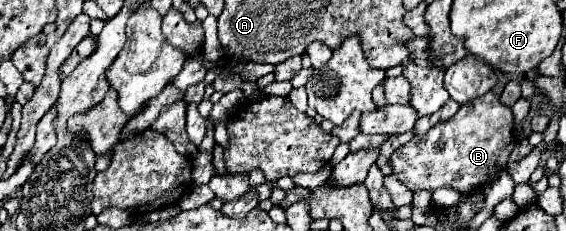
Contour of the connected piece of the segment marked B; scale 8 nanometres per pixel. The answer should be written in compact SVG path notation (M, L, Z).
M488 91L486 95L460 105L452 119L436 123L424 137L414 137L410 143L398 147L392 153L390 163L398 181L402 181L410 191L452 187L470 195L474 187L486 185L492 177L506 169L508 157L516 145L512 131L512 111L504 107L492 91Z

